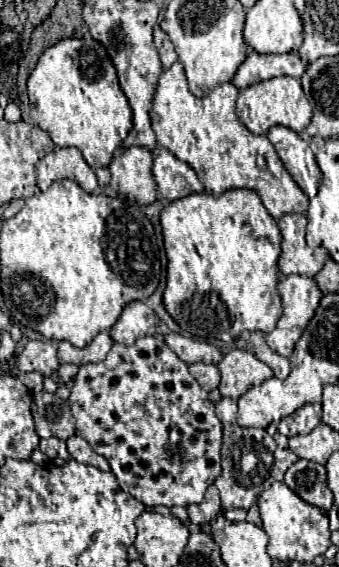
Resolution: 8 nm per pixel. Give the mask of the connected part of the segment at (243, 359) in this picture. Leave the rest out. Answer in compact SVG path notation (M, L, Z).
M228 351L222 361L218 363L222 383L220 383L220 393L222 397L238 399L244 395L250 387L256 387L264 383L266 379L272 377L272 369L258 361L250 351Z

